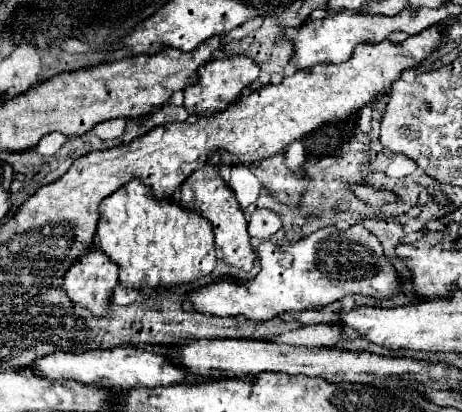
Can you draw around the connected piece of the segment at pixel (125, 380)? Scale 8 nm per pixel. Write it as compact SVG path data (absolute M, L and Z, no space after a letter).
M119 346L113 350L89 350L83 354L67 354L67 352L55 352L49 356L39 358L31 368L33 374L45 376L45 378L73 378L77 382L101 382L109 388L123 388L133 390L133 388L157 388L157 386L171 386L179 384L187 378L187 372L175 364L171 358L159 352L149 352L145 348L135 348L135 346Z

